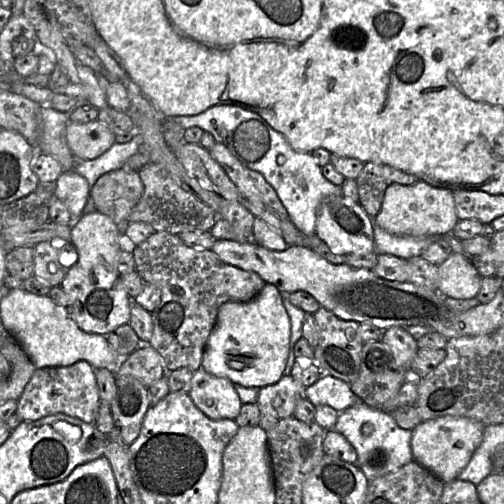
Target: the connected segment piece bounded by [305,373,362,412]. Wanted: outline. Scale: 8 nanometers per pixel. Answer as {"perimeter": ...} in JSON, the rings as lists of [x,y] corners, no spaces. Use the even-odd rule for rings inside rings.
{"perimeter":[[[324,374],[320,376],[317,382],[306,388],[305,391],[306,398],[314,405],[328,405],[335,410],[342,412],[345,409],[362,402],[361,399],[352,391],[351,385],[335,378],[329,374]]]}

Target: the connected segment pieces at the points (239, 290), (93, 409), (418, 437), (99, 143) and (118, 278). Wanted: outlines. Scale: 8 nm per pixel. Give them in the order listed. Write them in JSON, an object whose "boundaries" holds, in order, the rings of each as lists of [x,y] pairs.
{"boundaries":[[[[155,231],[145,241],[132,247],[138,275],[144,283],[154,284],[161,290],[160,301],[150,312],[153,334],[149,345],[162,356],[166,372],[183,367],[196,371],[201,367],[203,352],[215,325],[219,307],[226,302],[251,300],[266,282],[255,272],[223,262],[212,250],[188,247],[177,235],[168,232]]],[[[83,360],[65,367],[36,369],[17,401],[16,413],[22,421],[35,421],[50,415],[66,414],[95,424],[100,402],[95,369]]],[[[443,416],[425,420],[412,430],[411,450],[413,459],[444,483],[457,479],[469,463],[483,438],[483,425],[466,417]]],[[[98,120],[82,124],[69,121],[66,141],[78,160],[92,160],[104,154],[115,144],[116,135]]],[[[94,211],[72,223],[69,241],[76,248],[78,260],[59,285],[69,298],[69,315],[82,331],[106,336],[130,319],[132,298],[117,266],[118,255],[125,248],[124,235],[110,217]]]]}

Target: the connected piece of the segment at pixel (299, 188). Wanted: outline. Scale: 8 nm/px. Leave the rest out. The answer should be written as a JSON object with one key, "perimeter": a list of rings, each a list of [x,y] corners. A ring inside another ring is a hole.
{"perimeter":[[[219,104],[197,115],[175,116],[173,120],[184,129],[197,126],[209,132],[215,142],[224,144],[242,165],[262,174],[275,190],[291,222],[306,235],[316,234],[316,213],[321,201],[330,195],[343,195],[341,186],[324,178],[310,153],[293,150],[281,133],[253,111]]]}

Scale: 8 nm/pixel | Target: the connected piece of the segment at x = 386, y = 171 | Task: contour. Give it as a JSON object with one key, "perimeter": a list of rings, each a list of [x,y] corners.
{"perimeter":[[[367,162],[355,179],[359,193],[359,204],[370,217],[379,213],[384,193],[393,184],[412,185],[419,181],[409,174],[382,163]]]}

